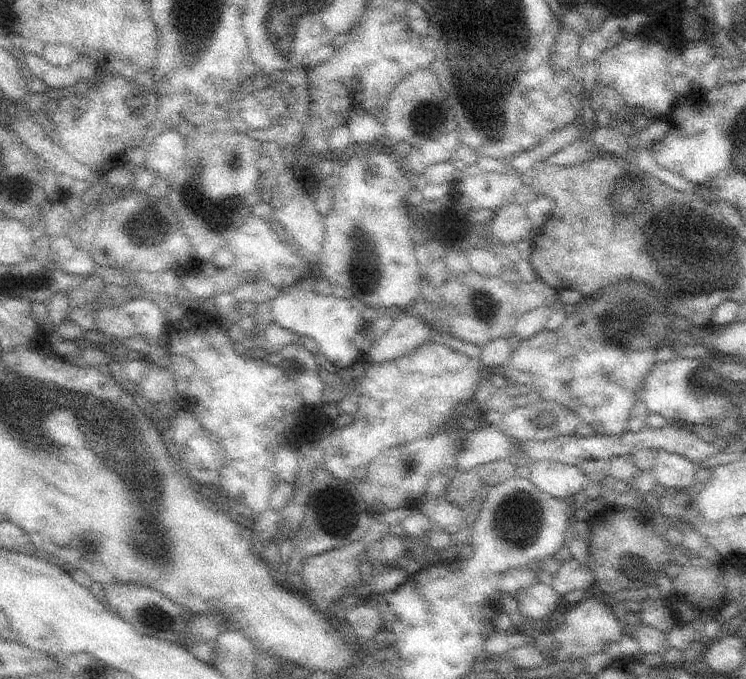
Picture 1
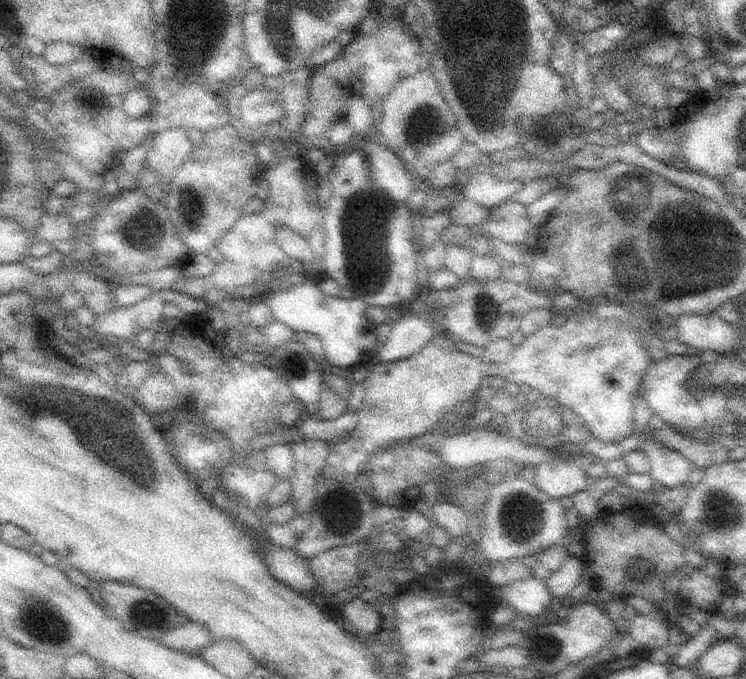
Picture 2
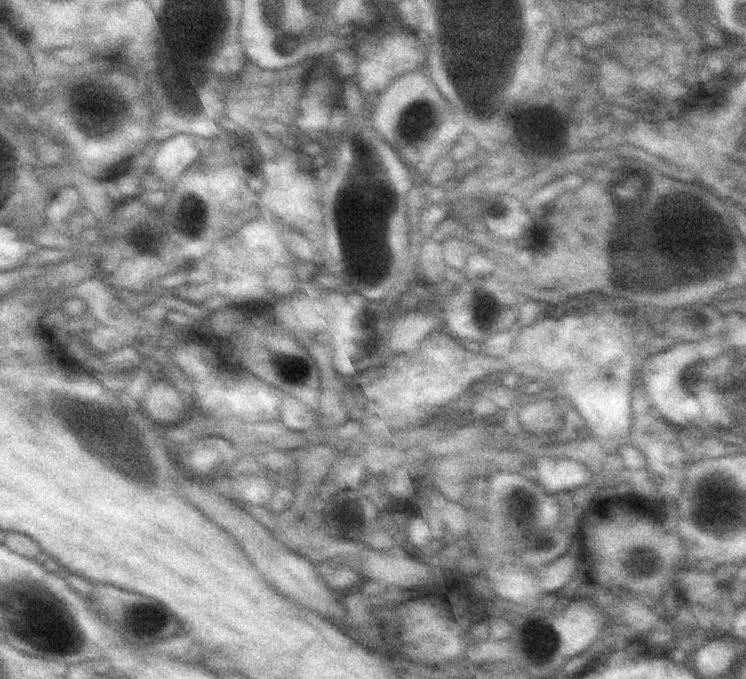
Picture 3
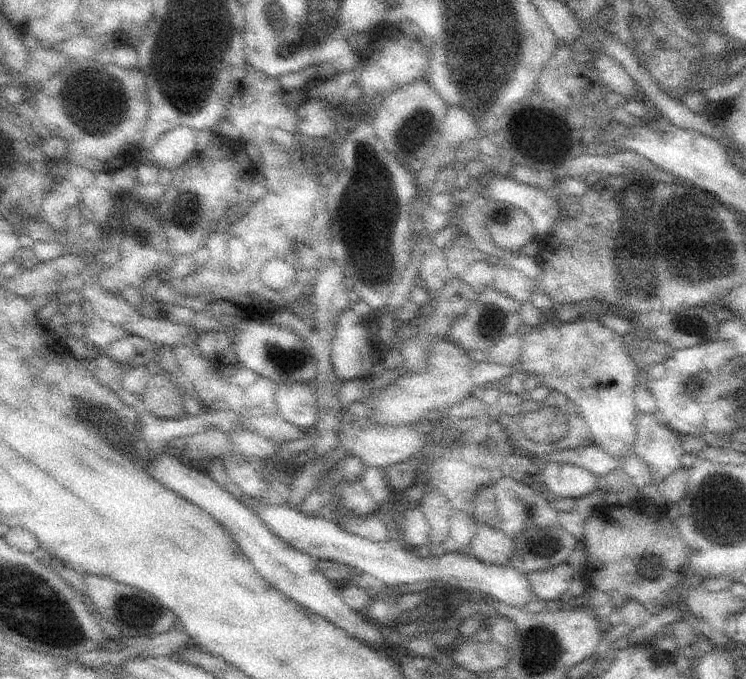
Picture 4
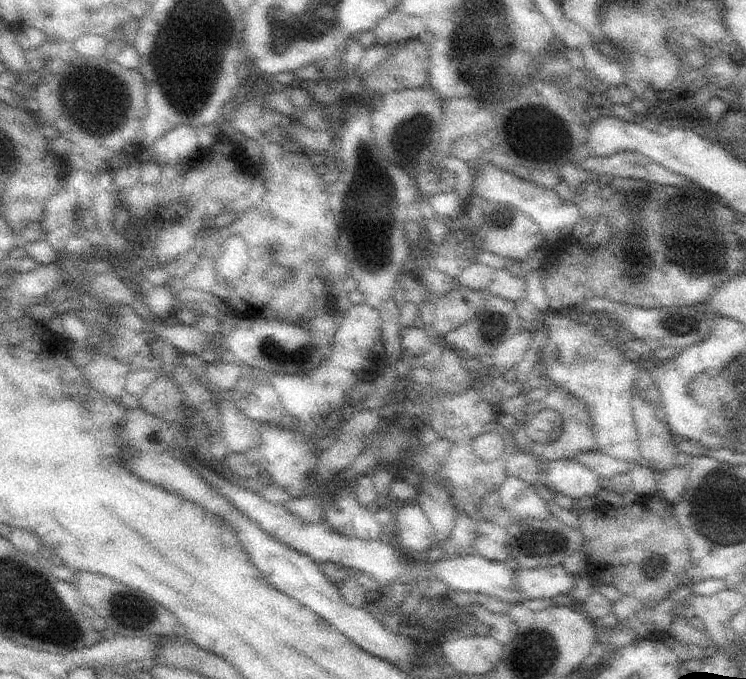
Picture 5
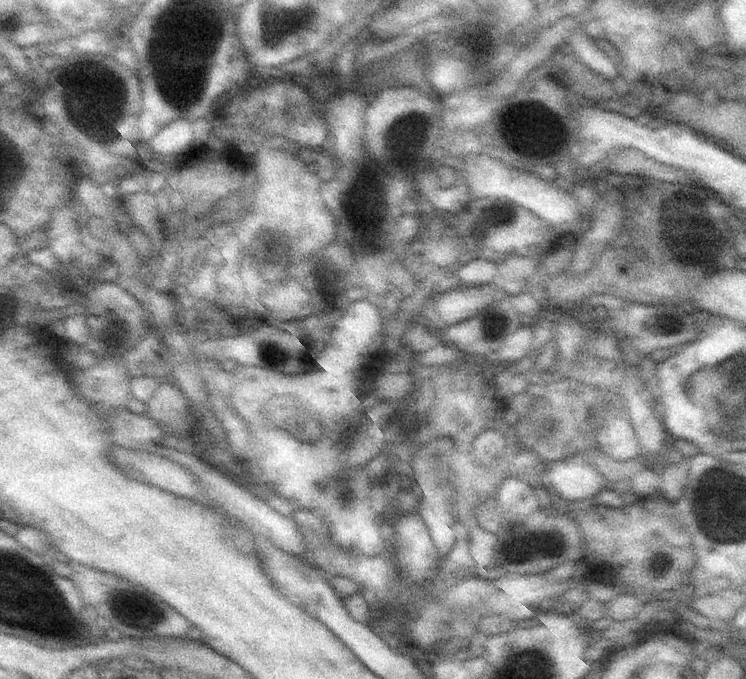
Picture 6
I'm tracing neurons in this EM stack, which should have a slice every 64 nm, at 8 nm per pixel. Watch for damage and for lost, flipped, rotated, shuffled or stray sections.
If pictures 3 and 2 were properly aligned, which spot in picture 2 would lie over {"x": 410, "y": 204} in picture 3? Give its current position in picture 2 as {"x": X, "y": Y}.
{"x": 413, "y": 210}

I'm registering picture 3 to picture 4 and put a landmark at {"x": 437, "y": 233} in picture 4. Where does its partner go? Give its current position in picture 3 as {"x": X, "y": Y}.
{"x": 434, "y": 227}

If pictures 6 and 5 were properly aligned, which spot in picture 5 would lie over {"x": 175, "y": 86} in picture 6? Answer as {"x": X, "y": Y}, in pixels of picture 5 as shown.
{"x": 181, "y": 90}

